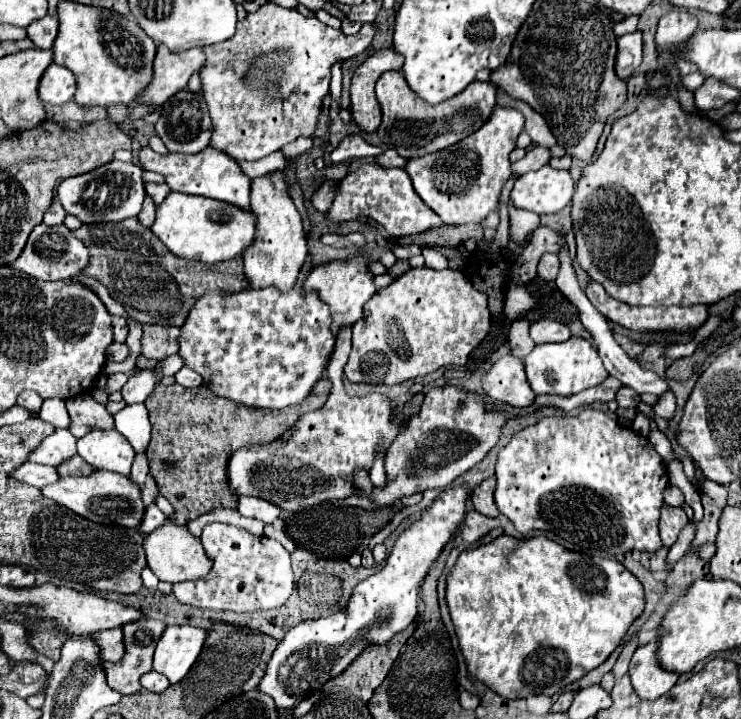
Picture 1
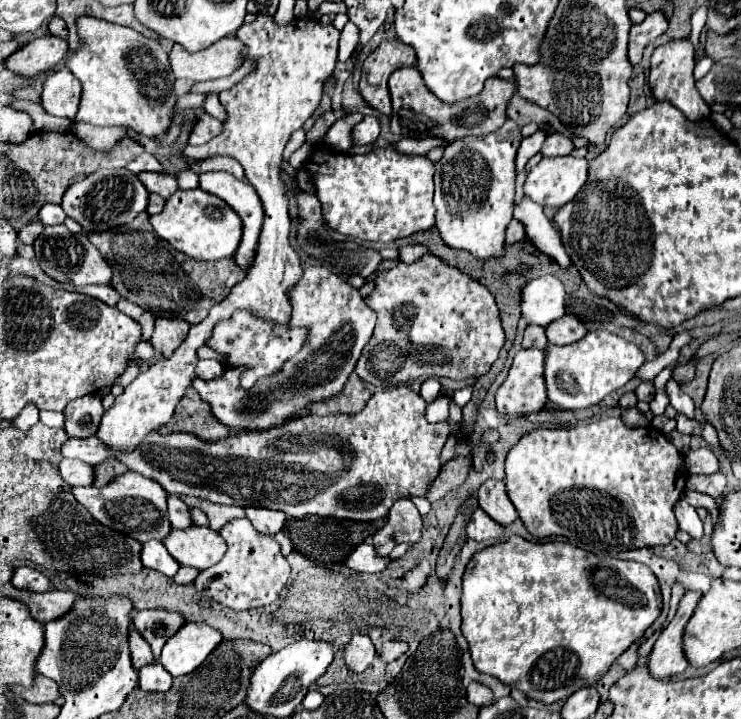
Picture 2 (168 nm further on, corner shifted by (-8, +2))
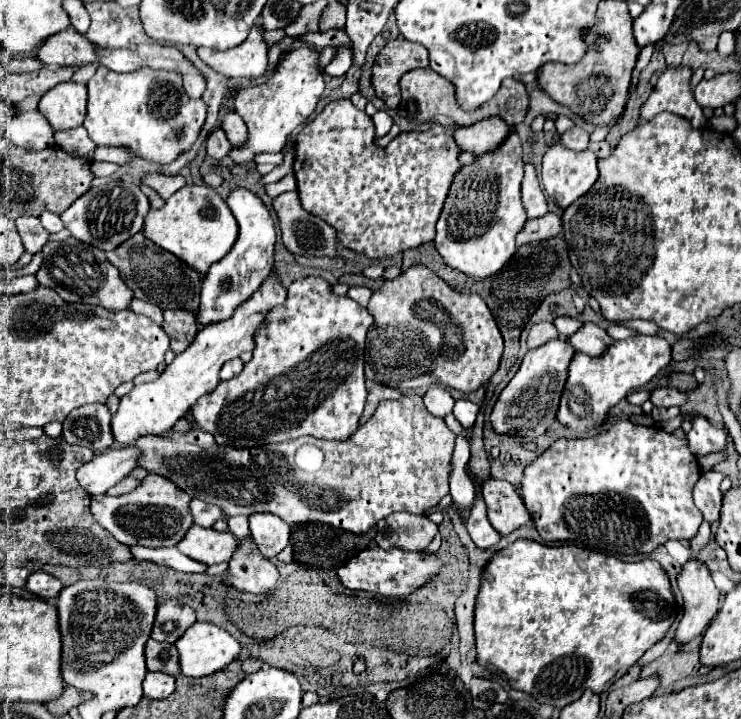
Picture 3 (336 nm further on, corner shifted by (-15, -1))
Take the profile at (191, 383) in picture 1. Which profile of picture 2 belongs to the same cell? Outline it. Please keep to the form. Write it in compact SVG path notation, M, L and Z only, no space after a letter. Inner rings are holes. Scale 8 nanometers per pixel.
M199 360L197 368L195 368L195 374L201 380L213 380L213 378L221 376L223 370L225 368L223 368L223 364L219 360Z

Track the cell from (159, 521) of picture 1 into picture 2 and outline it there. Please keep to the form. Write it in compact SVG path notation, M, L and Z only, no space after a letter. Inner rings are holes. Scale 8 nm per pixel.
M171 496L167 500L167 512L169 512L171 528L187 528L191 524L189 506L183 500L179 500L177 496Z

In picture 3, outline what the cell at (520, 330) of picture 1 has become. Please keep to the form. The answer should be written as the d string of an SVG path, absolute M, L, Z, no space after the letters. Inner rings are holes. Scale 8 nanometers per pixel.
M542 321L542 323L536 323L530 333L528 333L528 349L536 349L540 345L544 345L548 339L556 339L558 331L554 327L554 323L550 321Z

